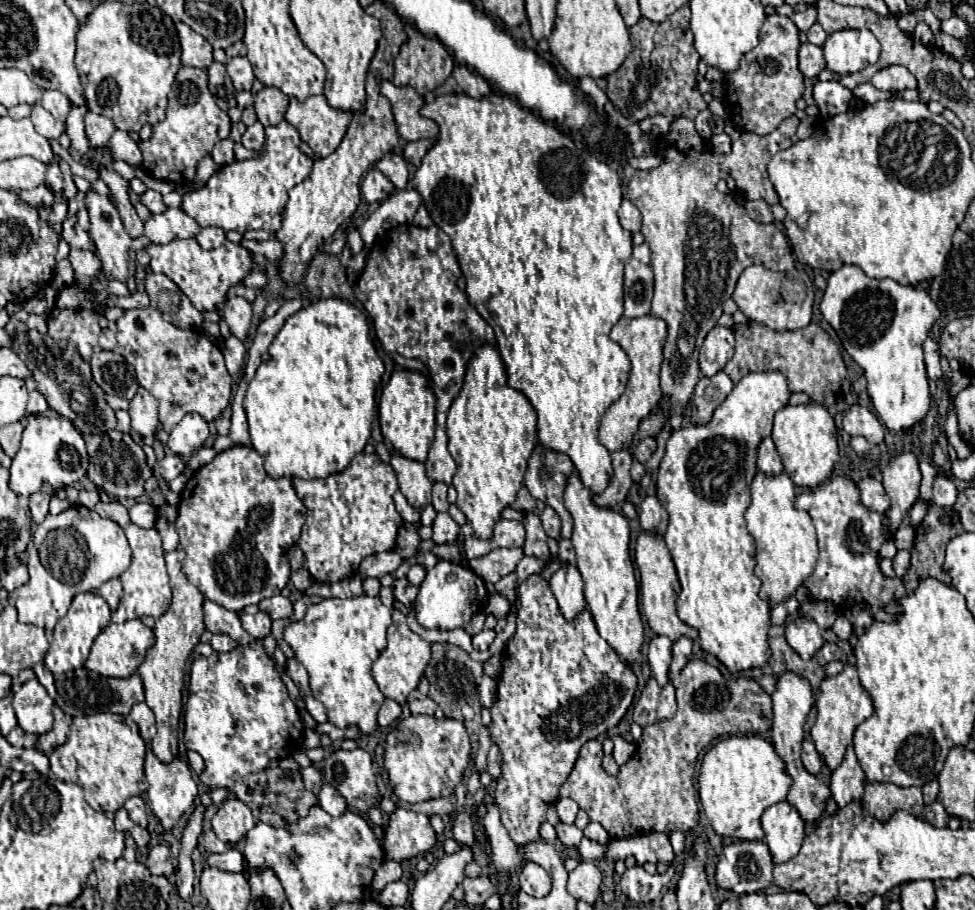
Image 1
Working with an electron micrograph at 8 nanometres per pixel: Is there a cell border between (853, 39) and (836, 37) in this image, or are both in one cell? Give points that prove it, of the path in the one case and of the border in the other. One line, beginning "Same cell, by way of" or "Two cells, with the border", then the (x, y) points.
Same cell, by way of (845, 35)

